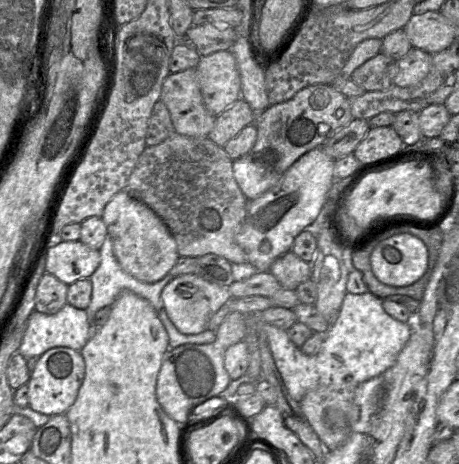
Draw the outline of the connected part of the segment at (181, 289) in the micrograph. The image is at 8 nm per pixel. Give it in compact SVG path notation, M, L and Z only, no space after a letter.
M196 273L173 278L163 289L161 298L168 317L183 334L199 334L208 329L210 318L231 297L228 287L211 283Z

